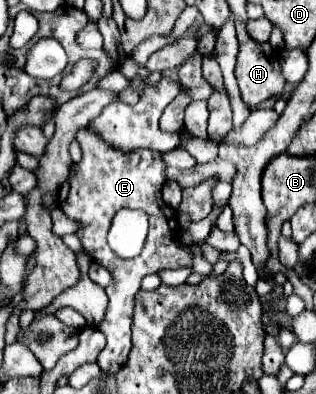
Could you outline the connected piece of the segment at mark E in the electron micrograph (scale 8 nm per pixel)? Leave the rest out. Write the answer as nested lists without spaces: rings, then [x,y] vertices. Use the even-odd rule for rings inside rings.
[[[82,128],[76,134],[76,140],[82,148],[82,160],[72,164],[70,180],[58,190],[58,204],[60,210],[82,224],[78,232],[82,244],[114,274],[114,284],[106,288],[108,294],[108,310],[104,322],[100,322],[98,330],[106,336],[106,346],[98,356],[98,366],[110,374],[116,374],[124,362],[128,360],[132,340],[130,340],[130,324],[132,324],[132,304],[134,294],[140,290],[140,280],[146,274],[156,274],[160,268],[184,268],[192,266],[193,260],[188,254],[188,248],[178,246],[178,228],[176,228],[176,212],[162,202],[160,190],[166,182],[166,162],[158,150],[134,150],[132,154],[122,154],[108,142],[100,142],[96,134]],[[122,208],[138,208],[148,214],[150,220],[150,234],[142,248],[142,252],[132,260],[118,258],[108,242],[106,234],[110,230],[112,218]]]

